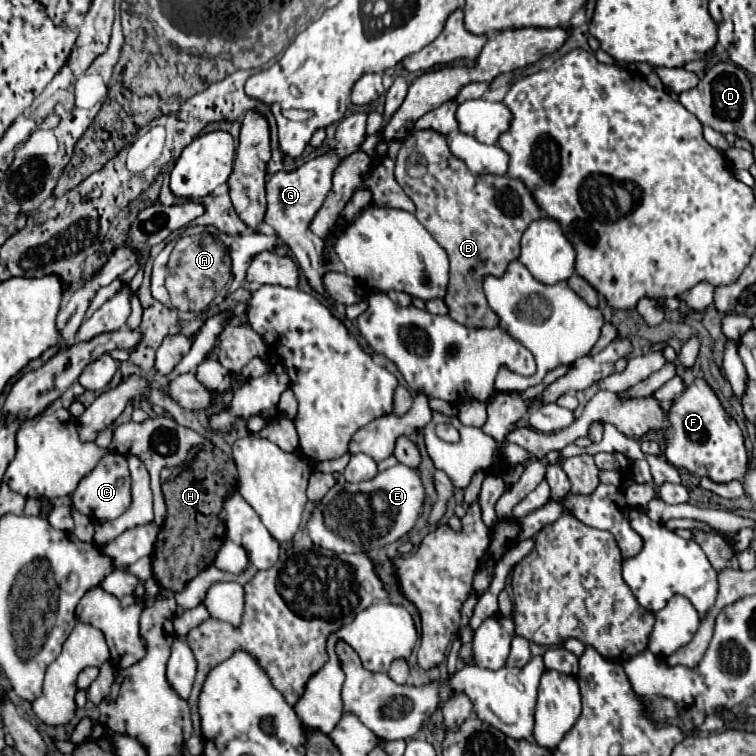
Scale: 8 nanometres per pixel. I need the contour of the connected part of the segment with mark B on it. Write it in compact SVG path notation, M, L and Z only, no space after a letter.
M418 130L410 134L398 154L396 154L396 182L402 186L402 190L410 196L410 200L416 204L416 218L420 224L432 234L432 238L448 252L450 260L450 282L444 302L450 308L450 316L464 324L474 328L496 328L498 316L490 310L484 292L482 282L488 274L502 276L506 266L518 258L520 254L520 238L526 226L542 216L538 204L534 202L532 194L524 186L522 180L514 180L508 176L472 176L472 172L466 168L464 162L454 158L450 154L450 148L446 144L446 138L434 130Z

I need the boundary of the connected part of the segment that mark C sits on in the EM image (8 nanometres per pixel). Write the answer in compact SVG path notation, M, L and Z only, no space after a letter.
M108 452L100 464L96 464L96 468L92 472L88 472L88 476L84 476L84 480L80 480L78 488L72 494L72 504L76 506L78 512L86 514L88 518L96 518L96 520L114 520L118 518L122 512L128 510L132 498L130 498L130 472L128 472L128 462L126 456L120 452Z

